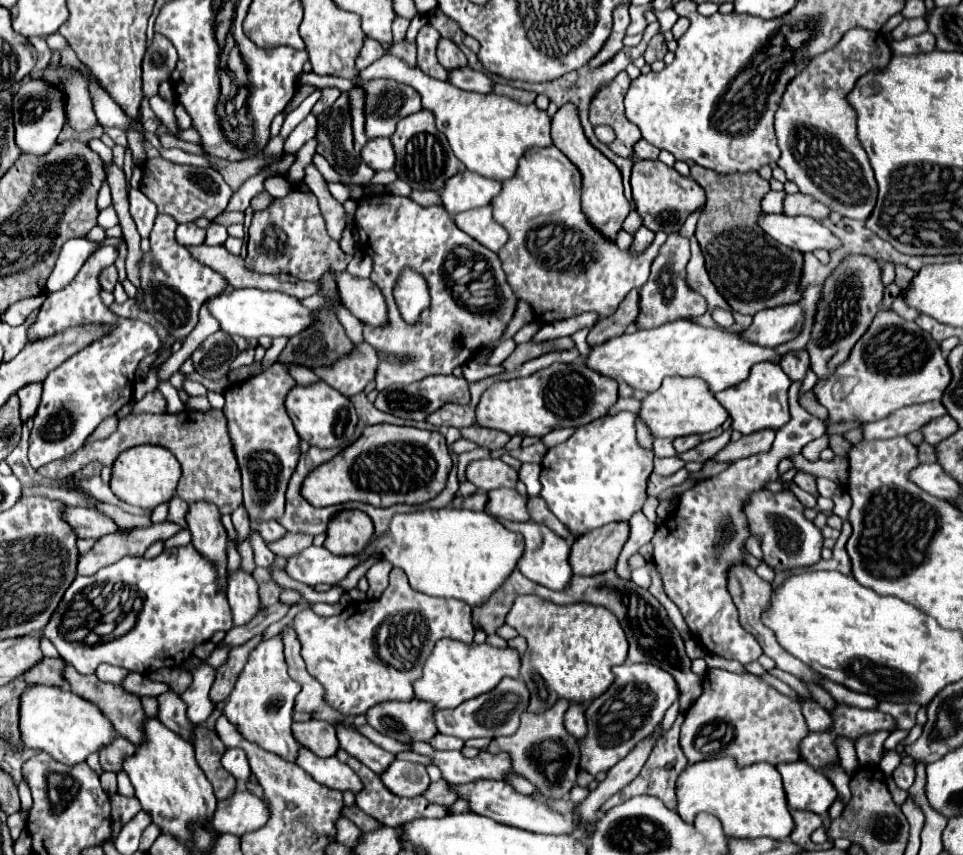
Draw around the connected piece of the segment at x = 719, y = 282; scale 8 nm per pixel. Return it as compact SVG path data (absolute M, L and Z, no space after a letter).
M698 164L690 168L690 176L706 192L706 206L696 226L696 238L706 258L706 270L732 310L754 316L766 308L798 302L800 294L796 292L802 254L776 244L770 236L764 236L764 230L756 224L756 216L762 212L760 200L770 190L768 180L758 172L718 174Z

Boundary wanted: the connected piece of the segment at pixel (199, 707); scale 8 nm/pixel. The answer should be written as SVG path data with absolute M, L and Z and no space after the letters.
M200 666L200 668L192 670L194 680L180 694L180 700L188 706L186 716L188 716L188 720L192 724L206 722L212 716L212 712L214 712L214 702L208 696L212 680L214 680L214 674L216 674L216 670L210 668L210 666Z

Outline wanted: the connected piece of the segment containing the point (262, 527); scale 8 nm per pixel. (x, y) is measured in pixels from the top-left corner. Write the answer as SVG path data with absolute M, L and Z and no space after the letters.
M270 520L270 522L250 522L250 526L262 534L266 544L272 544L272 542L276 542L282 536L288 534L288 530L280 522L274 522L274 520Z

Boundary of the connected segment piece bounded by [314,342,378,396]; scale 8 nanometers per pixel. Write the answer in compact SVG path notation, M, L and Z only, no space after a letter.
M362 342L352 348L346 356L338 358L330 366L314 368L314 372L332 388L344 392L346 396L354 396L366 388L366 384L374 378L376 372L376 350Z

